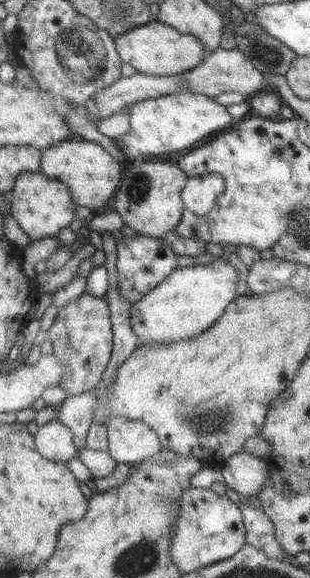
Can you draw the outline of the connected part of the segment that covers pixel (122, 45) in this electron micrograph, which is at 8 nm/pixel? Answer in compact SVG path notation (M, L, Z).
M154 21L133 28L116 37L117 53L123 63L148 76L174 76L198 66L205 56L205 46L193 35Z

